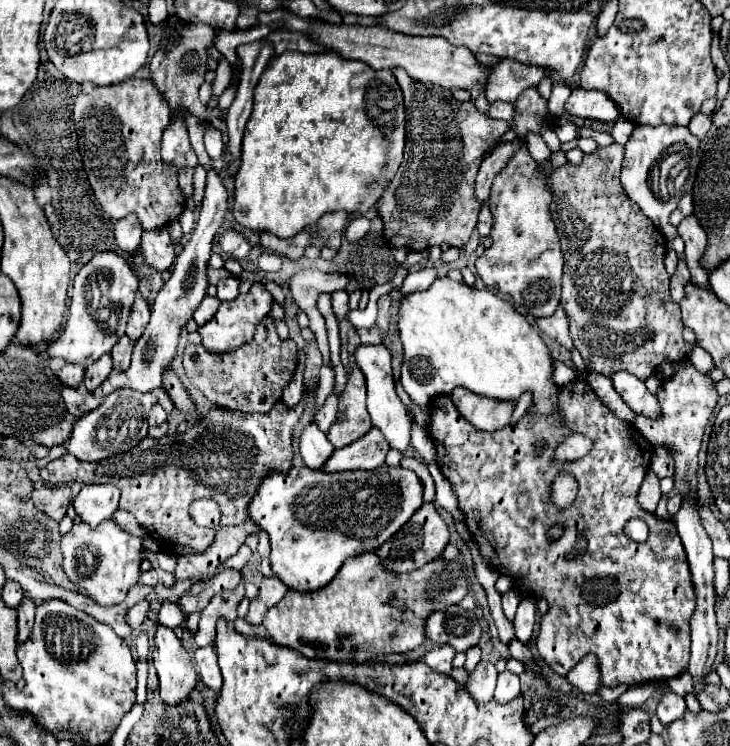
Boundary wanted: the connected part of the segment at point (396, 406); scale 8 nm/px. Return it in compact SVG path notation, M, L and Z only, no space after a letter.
M360 344L356 348L356 364L360 366L364 378L366 378L366 390L368 390L368 414L372 418L372 424L384 434L386 442L404 452L410 446L410 416L408 416L408 406L400 402L394 390L394 374L392 374L392 356L384 344L378 346L366 346Z

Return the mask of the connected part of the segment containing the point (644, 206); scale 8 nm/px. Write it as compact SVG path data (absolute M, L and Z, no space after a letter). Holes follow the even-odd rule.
M662 124L655 127L650 125L637 125L634 128L634 132L632 132L632 136L630 136L630 140L628 140L628 144L624 146L626 154L624 154L624 162L622 162L620 182L622 182L622 188L624 188L626 196L640 206L640 210L654 222L654 226L664 232L667 240L672 240L672 238L678 236L677 228L672 228L670 222L668 222L668 218L670 218L672 212L656 212L656 204L654 204L656 202L656 196L654 196L654 192L650 188L650 180L648 180L650 178L650 168L662 156L662 152L668 146L678 144L678 142L680 144L686 144L690 148L690 156L696 156L698 148L700 148L700 140L696 136L692 136L688 127L684 126ZM646 162L648 162L648 166L646 166Z

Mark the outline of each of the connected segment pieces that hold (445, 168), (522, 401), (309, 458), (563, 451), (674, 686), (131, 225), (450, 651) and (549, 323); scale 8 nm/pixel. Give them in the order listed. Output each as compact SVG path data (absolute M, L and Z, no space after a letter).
M402 68L392 70L402 92L406 104L406 150L404 160L388 184L382 200L378 202L380 216L384 220L384 238L388 246L406 248L406 250L426 250L440 244L464 246L478 224L480 204L476 204L476 196L472 196L472 184L480 166L482 154L500 140L500 136L508 130L504 120L492 120L476 110L472 102L458 102L450 90L448 96L426 96L426 86L412 80Z
M526 392L526 394L522 394L522 396L518 398L516 408L514 408L514 414L512 414L512 422L510 422L510 424L516 424L516 422L526 414L526 410L530 408L530 402L532 402L532 394L530 394L530 392Z
M310 422L302 430L302 434L298 438L298 448L300 448L300 456L302 456L304 464L312 470L320 470L334 450L332 444L328 442L326 434L314 422Z
M570 434L556 450L556 458L558 460L578 460L578 458L586 456L590 452L590 448L592 448L592 442L586 440L586 436Z
M688 672L668 680L670 689L678 695L684 697L693 691L693 679Z
M124 216L124 220L118 220L114 224L114 240L124 252L136 252L140 246L142 228L136 216Z
M444 645L428 652L423 661L433 670L449 675L449 672L453 669L452 661L455 654L456 651L451 646Z
M558 306L552 316L548 316L548 318L538 318L536 324L538 324L538 328L540 328L546 336L558 340L562 346L566 346L566 348L572 348L572 346L574 346L574 344L572 344L572 338L570 338L570 334L568 334L568 318L566 318L566 312L564 312L562 306Z

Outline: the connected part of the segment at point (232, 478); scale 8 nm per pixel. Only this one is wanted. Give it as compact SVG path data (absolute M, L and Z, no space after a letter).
M300 402L294 410L286 410L284 404L276 404L268 416L236 416L236 412L220 412L220 408L210 410L204 418L194 422L184 434L166 434L162 440L154 440L146 436L136 448L112 456L108 460L100 460L96 464L84 464L76 460L72 454L64 454L52 462L48 462L40 476L48 486L62 486L72 482L80 484L114 484L120 490L120 508L130 512L136 522L152 536L160 550L172 556L182 554L194 554L204 552L208 544L214 540L214 528L200 528L192 522L188 514L188 506L196 498L212 498L220 510L222 518L220 524L244 524L248 520L248 514L244 508L248 508L248 496L256 492L256 484L260 484L260 476L268 472L268 468L280 468L280 472L288 470L292 466L292 432L298 424L304 410L304 402Z

